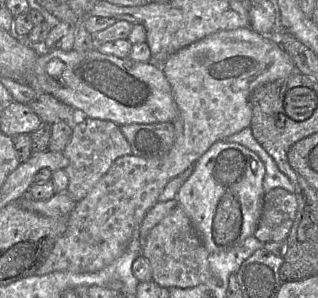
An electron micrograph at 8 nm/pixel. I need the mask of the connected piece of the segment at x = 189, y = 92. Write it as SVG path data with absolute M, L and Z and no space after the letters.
M248 27L222 30L204 37L171 54L161 65L171 86L177 116L172 121L175 140L169 152L160 158L143 158L125 155L114 161L107 173L96 183L89 194L77 203L69 214L67 229L56 241L51 253L36 276L56 271L93 273L110 265L120 257L146 213L158 202L166 184L179 176L216 141L225 140L251 124L252 110L249 95L257 86L287 77L296 72L289 54L274 40L274 36L260 34Z

